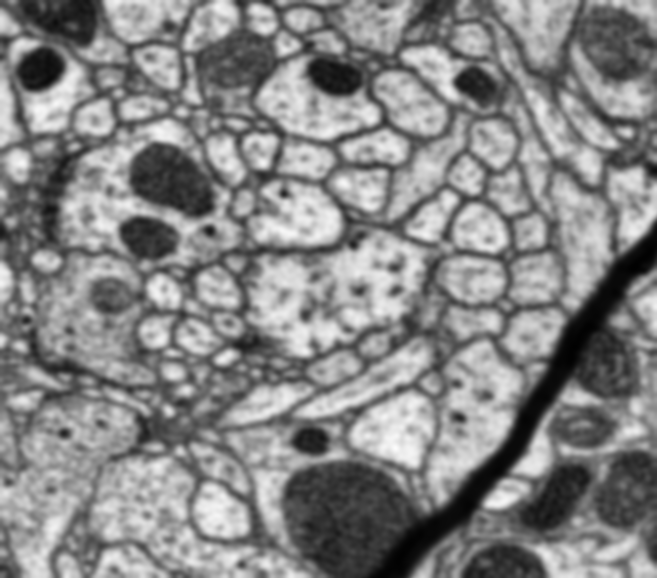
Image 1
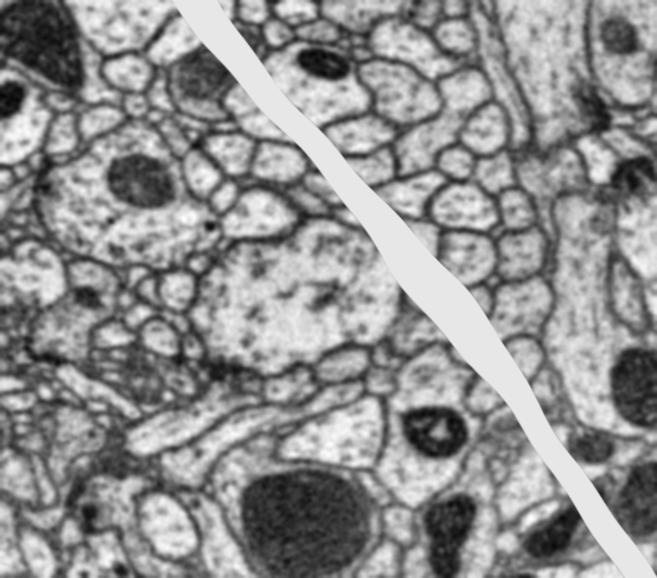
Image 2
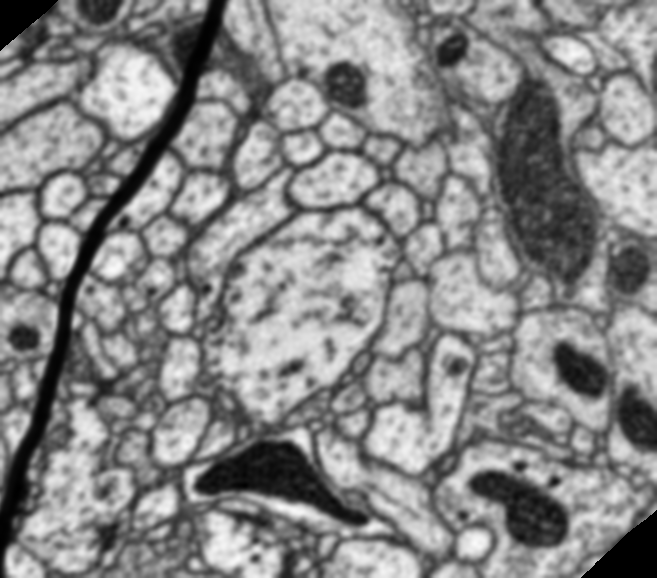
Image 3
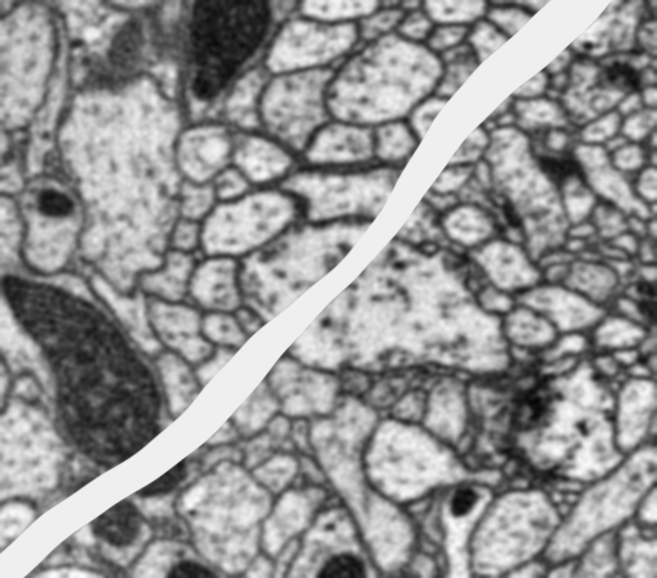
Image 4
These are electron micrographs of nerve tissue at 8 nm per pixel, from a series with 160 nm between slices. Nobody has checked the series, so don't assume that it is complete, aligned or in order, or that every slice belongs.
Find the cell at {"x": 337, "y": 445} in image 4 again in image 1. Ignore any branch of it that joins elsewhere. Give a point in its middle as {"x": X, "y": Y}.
{"x": 329, "y": 371}

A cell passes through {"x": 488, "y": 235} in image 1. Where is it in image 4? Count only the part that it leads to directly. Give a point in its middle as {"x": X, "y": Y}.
{"x": 234, "y": 230}

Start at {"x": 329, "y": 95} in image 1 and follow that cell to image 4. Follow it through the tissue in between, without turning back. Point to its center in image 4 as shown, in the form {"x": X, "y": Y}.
{"x": 380, "y": 85}

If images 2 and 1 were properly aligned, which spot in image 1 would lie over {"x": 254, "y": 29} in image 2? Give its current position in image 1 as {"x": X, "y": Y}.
{"x": 251, "y": 43}

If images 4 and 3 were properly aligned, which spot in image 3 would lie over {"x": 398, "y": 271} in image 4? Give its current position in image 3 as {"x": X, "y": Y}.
{"x": 254, "y": 315}

